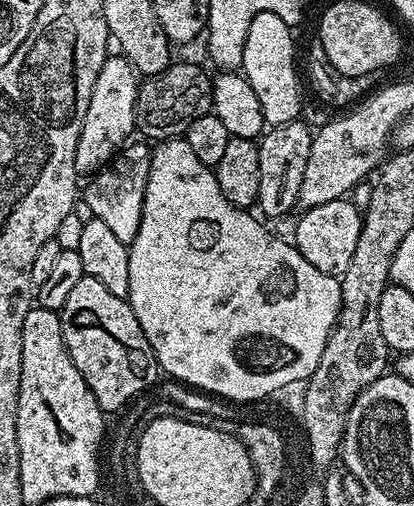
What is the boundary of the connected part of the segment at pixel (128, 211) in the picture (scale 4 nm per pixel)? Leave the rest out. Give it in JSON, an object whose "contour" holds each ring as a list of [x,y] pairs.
{"contour":[[[147,142],[143,144],[128,143],[119,149],[98,172],[90,177],[91,180],[86,181],[85,187],[82,189],[81,198],[89,206],[92,217],[101,222],[105,222],[105,226],[109,226],[109,230],[113,230],[114,236],[120,240],[122,244],[131,245],[133,238],[137,236],[137,226],[141,224],[141,210],[145,202],[145,182],[149,182],[149,162],[153,151],[152,145]]]}

